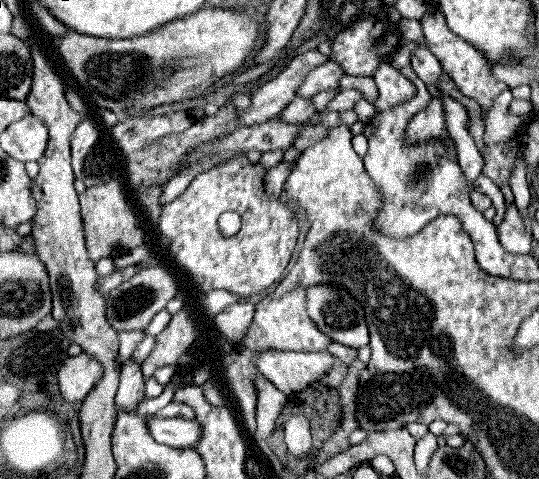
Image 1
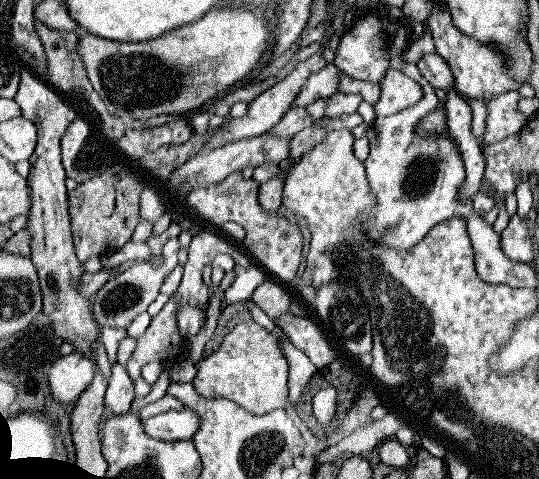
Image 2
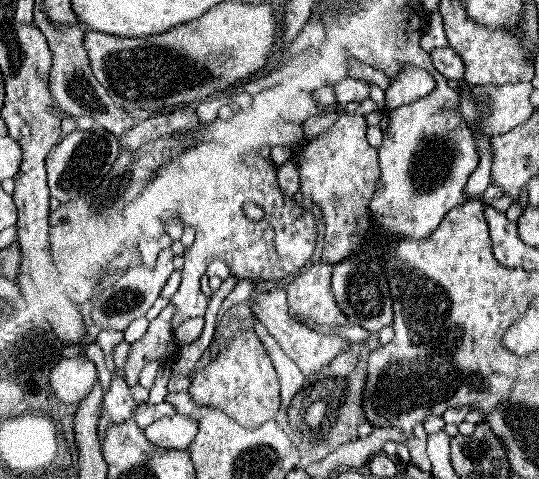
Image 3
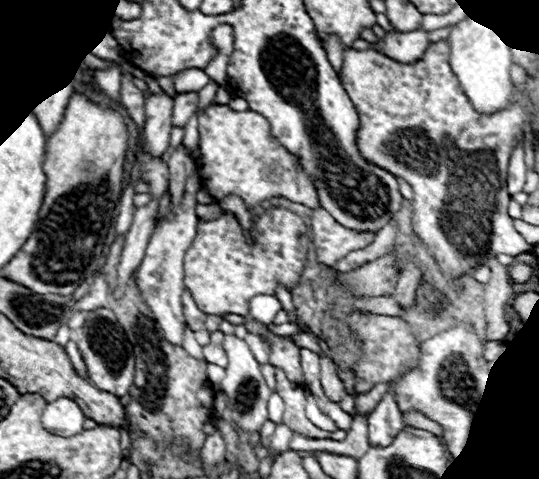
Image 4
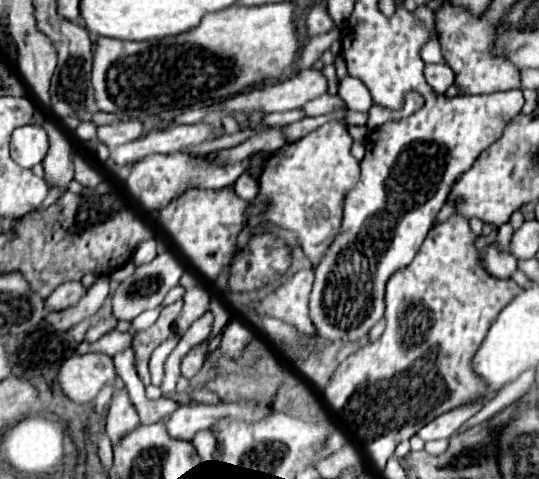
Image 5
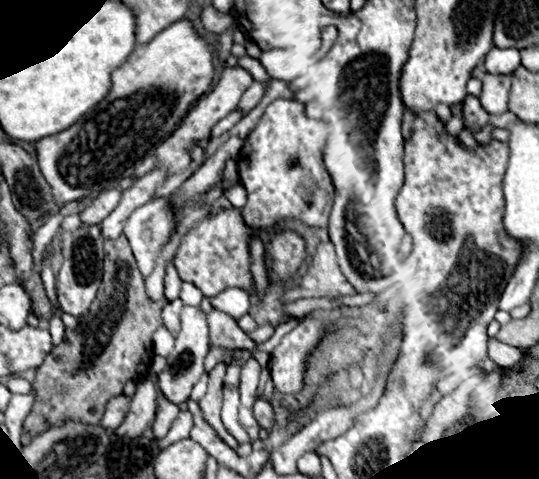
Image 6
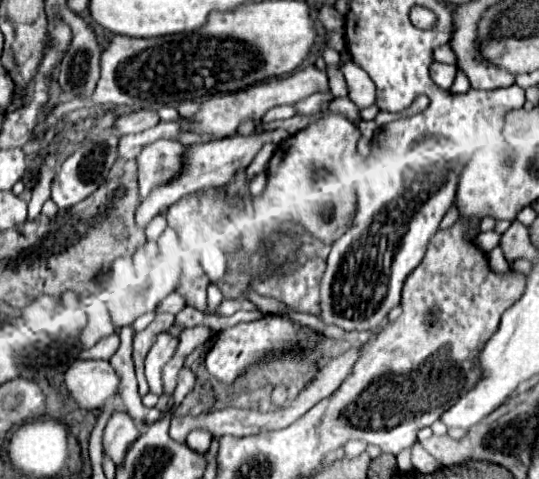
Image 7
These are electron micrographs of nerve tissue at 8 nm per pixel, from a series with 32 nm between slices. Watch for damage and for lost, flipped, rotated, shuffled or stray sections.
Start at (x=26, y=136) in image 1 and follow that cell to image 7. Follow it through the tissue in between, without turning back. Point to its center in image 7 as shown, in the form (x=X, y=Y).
(x=5, y=168)

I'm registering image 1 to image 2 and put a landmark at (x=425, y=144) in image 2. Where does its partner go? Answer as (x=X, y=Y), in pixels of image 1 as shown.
(x=422, y=142)

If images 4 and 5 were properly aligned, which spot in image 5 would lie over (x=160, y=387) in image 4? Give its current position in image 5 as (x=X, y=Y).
(x=106, y=208)

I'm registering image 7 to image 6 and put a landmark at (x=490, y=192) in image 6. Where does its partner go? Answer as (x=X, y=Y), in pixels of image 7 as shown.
(x=491, y=313)

